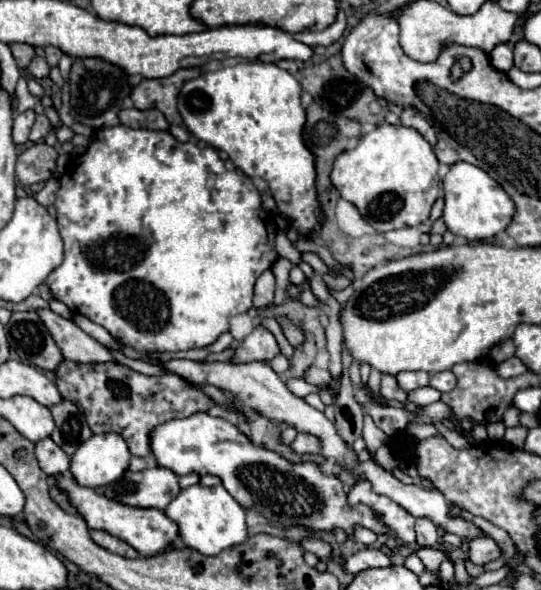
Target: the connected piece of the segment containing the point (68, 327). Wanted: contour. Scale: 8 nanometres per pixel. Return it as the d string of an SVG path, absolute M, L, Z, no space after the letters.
M40 308L38 316L40 320L44 320L48 332L52 332L52 338L56 340L56 346L64 352L64 358L74 362L90 362L90 364L114 360L108 348L90 338L86 332L82 332L72 320L54 314L50 308Z

